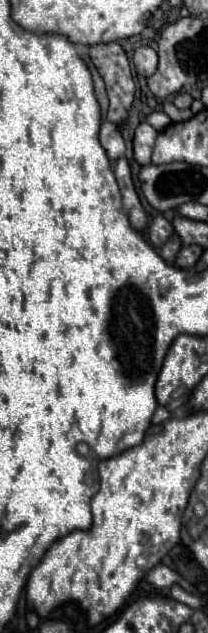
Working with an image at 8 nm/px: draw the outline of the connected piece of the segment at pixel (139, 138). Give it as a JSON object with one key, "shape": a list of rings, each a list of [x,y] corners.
{"shape":[[[142,121],[138,127],[136,127],[136,133],[134,133],[134,157],[140,165],[148,165],[150,163],[150,155],[152,155],[152,147],[154,147],[154,139],[156,139],[158,131]]]}

